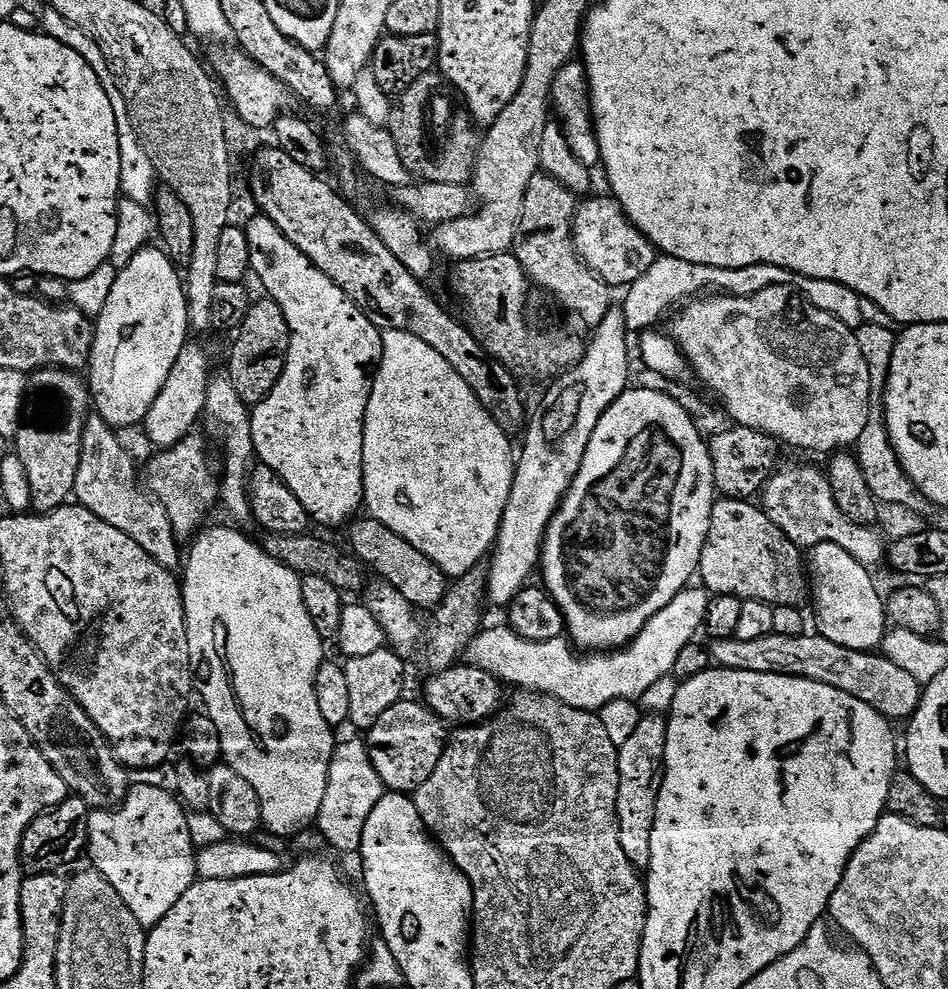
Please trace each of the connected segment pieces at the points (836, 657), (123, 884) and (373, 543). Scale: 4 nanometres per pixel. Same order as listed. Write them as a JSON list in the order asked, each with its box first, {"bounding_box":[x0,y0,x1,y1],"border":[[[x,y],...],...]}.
[{"bounding_box":[710,632,922,722],"border":[[[773,632],[766,638],[753,640],[712,640],[710,644],[713,665],[730,670],[746,670],[754,674],[777,672],[783,676],[802,676],[806,680],[822,682],[834,686],[834,690],[843,690],[845,694],[854,694],[858,702],[874,706],[890,722],[907,721],[916,713],[920,704],[922,686],[906,670],[898,670],[882,654],[846,650],[846,646],[835,644],[819,634],[803,634],[796,637],[783,637]]]},{"bounding_box":[87,783,198,930],"border":[[[133,783],[120,807],[88,814],[87,859],[92,859],[91,867],[122,894],[122,902],[130,906],[145,930],[156,928],[198,879],[198,848],[192,845],[189,813],[169,789],[168,792],[156,784]]]},{"bounding_box":[347,518,450,611],"border":[[[371,518],[360,519],[353,519],[347,529],[347,547],[351,555],[357,557],[365,569],[373,568],[383,583],[394,586],[394,590],[398,590],[398,594],[402,594],[415,609],[433,611],[448,593],[450,577],[447,571],[441,565],[430,562],[422,550],[414,550],[410,542],[398,538],[390,526],[382,526],[382,522]]]}]

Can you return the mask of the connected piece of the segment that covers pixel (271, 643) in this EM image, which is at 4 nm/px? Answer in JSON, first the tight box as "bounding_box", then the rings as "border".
{"bounding_box":[182,527,338,838],"border":[[[235,527],[212,528],[201,531],[195,537],[192,549],[187,549],[186,563],[183,565],[182,587],[184,589],[184,617],[186,618],[186,630],[190,642],[190,658],[192,659],[192,674],[194,688],[204,699],[203,711],[210,717],[218,728],[221,739],[221,754],[223,763],[228,764],[250,786],[254,786],[254,794],[258,794],[258,802],[262,806],[262,828],[272,836],[290,836],[296,838],[305,830],[311,829],[317,823],[319,811],[322,808],[322,800],[326,795],[326,782],[330,774],[330,762],[338,743],[334,738],[334,729],[328,725],[326,718],[322,718],[322,709],[318,706],[318,698],[314,694],[314,678],[318,674],[320,665],[325,663],[325,640],[320,637],[318,630],[314,630],[314,622],[310,622],[310,614],[306,614],[306,602],[302,602],[301,576],[294,570],[290,570],[282,562],[270,558],[259,543],[256,544],[248,536],[243,536]]]}

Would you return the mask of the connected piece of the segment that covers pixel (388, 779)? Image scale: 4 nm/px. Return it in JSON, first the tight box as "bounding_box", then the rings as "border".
{"bounding_box":[366,698,450,794],"border":[[[401,698],[397,704],[390,706],[374,726],[367,729],[366,743],[368,753],[372,755],[378,778],[382,778],[388,792],[414,794],[422,782],[434,774],[434,766],[442,758],[444,749],[450,739],[449,729],[444,721],[431,712],[428,705],[419,699]]]}

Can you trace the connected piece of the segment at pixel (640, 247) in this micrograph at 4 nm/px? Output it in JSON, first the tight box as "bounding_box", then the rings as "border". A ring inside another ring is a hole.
{"bounding_box":[572,195,658,290],"border":[[[589,195],[585,199],[589,200],[577,207],[576,217],[572,219],[572,241],[576,253],[584,259],[585,266],[598,279],[604,280],[613,289],[620,290],[642,278],[642,274],[656,261],[658,253],[654,245],[626,218],[615,196],[596,195]]]}

